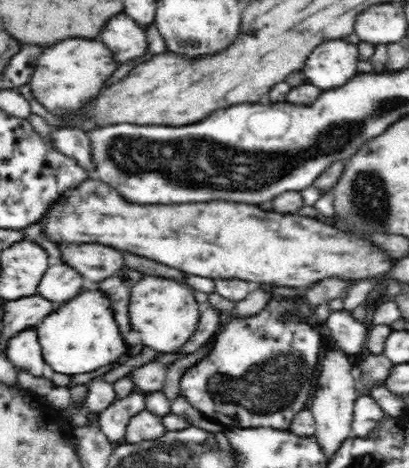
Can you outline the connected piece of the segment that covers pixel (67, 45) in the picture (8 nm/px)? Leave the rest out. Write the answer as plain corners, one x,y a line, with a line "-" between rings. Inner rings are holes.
69,38
41,52
28,84
35,100
51,114
67,116
67,112
75,112
75,108
78,109
87,100
91,100
91,96
97,96
101,84
115,72
115,68
117,64
111,50
101,42

